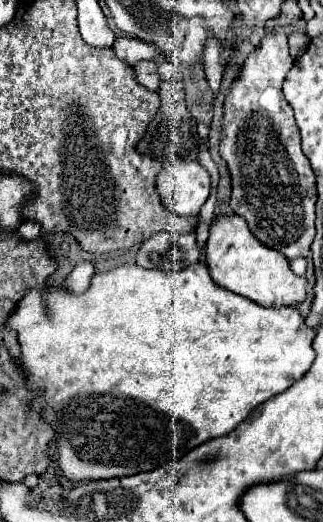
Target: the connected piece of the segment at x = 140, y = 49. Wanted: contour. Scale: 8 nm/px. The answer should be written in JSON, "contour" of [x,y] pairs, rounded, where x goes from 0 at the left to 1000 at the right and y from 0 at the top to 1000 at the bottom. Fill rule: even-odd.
{"contour":[[[368,73],[350,84],[350,100],[368,115],[381,115],[399,126],[412,126],[430,115],[474,115],[480,107],[492,107],[492,96],[480,88],[437,80],[424,73]]]}

